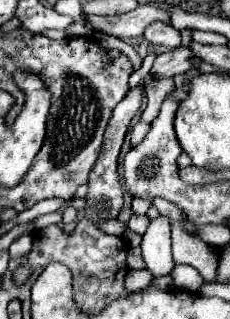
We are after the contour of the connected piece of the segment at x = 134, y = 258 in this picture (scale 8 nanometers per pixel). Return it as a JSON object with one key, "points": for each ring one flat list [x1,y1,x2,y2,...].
{"points":[[129,249,127,265,129,265,129,269,145,269,145,261,141,257,141,249]]}

